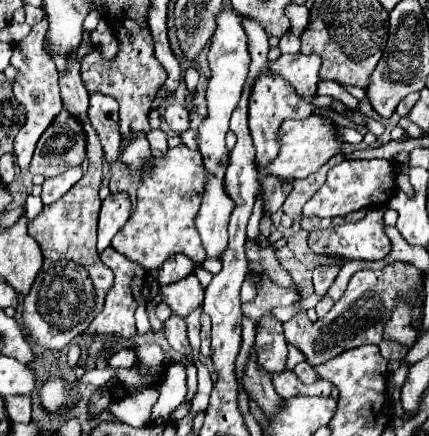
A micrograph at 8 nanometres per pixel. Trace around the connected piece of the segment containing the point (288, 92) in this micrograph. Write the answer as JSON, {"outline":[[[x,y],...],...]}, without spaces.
{"outline":[[[263,71],[261,77],[255,81],[255,85],[251,89],[251,97],[249,97],[249,131],[253,137],[255,151],[257,151],[259,169],[265,169],[267,165],[271,165],[271,161],[279,155],[279,127],[281,127],[283,119],[287,119],[287,117],[305,119],[307,115],[311,115],[318,108],[331,110],[333,109],[332,100],[331,96],[318,96],[313,100],[313,103],[307,103],[305,99],[301,99],[295,93],[295,89],[287,81]]]}

